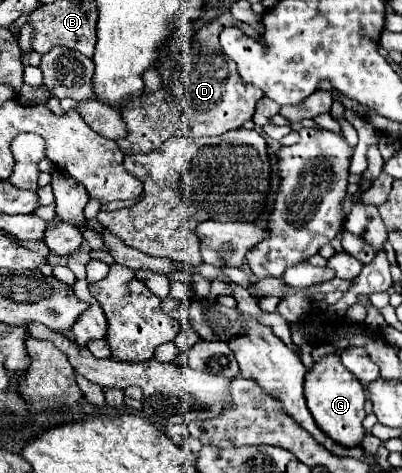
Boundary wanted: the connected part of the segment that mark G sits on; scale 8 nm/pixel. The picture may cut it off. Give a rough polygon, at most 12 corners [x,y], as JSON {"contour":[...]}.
{"contour":[[338,355],[306,373],[314,421],[362,445],[366,393]]}

